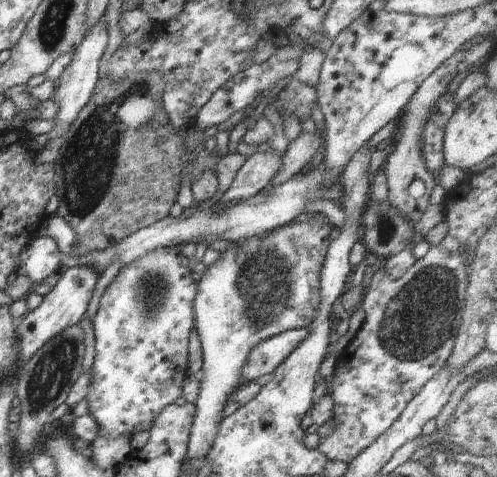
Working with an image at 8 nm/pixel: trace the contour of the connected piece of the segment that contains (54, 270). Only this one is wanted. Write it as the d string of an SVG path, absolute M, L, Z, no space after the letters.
M47 236L35 237L18 258L16 275L23 275L34 285L54 280L62 267L59 262L59 246Z

